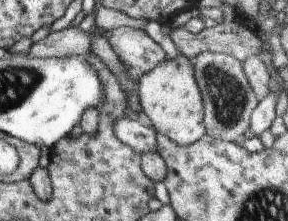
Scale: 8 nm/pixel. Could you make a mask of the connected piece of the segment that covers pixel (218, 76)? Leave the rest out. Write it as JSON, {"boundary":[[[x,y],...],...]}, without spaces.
{"boundary":[[[202,52],[190,62],[203,103],[205,133],[217,140],[238,142],[249,127],[249,117],[259,98],[245,78],[241,61],[230,54]]]}

